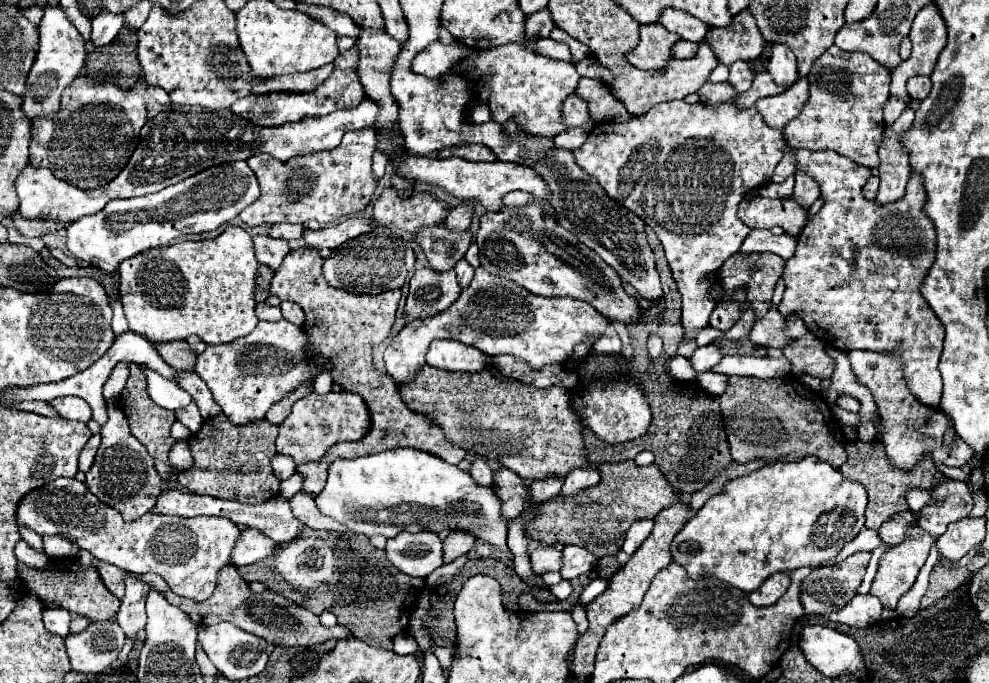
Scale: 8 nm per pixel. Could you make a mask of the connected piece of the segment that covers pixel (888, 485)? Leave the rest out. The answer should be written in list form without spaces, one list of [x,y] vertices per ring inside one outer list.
[[[879,439],[875,441],[849,441],[847,443],[847,461],[841,465],[841,475],[849,477],[851,481],[861,483],[867,489],[867,511],[865,511],[865,527],[869,529],[879,529],[885,521],[889,521],[889,517],[893,517],[899,511],[907,511],[907,503],[905,503],[905,491],[909,487],[923,487],[923,489],[933,489],[935,487],[935,479],[941,477],[941,471],[935,469],[933,461],[929,461],[929,457],[923,457],[921,463],[917,463],[913,469],[909,469],[909,473],[905,473],[903,469],[893,469],[889,465],[889,459],[885,457],[885,445],[881,445]]]

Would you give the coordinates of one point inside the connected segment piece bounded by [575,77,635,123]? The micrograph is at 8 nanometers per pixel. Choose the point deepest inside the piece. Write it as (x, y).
(603, 107)

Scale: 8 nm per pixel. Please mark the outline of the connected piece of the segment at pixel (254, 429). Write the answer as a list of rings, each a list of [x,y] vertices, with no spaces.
[[[219,413],[217,417],[205,419],[203,427],[197,433],[193,433],[187,441],[193,457],[193,467],[183,471],[177,477],[177,483],[197,495],[211,495],[217,499],[231,499],[239,503],[261,503],[261,501],[273,499],[279,495],[279,485],[281,485],[281,481],[275,477],[271,469],[271,457],[277,453],[275,439],[277,439],[277,425],[269,423],[267,419],[249,423],[249,425],[233,425],[229,417],[225,417],[223,413]]]

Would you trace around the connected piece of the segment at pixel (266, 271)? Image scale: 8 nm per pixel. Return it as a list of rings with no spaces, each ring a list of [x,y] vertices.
[[[259,265],[257,269],[257,277],[255,277],[255,301],[261,303],[269,297],[269,283],[273,277],[273,269],[269,269],[267,265]]]

